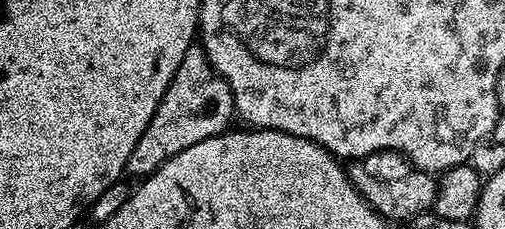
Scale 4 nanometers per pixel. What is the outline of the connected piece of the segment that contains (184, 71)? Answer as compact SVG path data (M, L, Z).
M190 45L183 61L179 61L179 69L175 69L175 77L171 77L171 85L167 85L167 93L163 93L163 101L155 109L155 117L151 117L143 137L135 144L126 172L136 177L152 175L175 153L183 153L183 149L191 149L191 145L199 145L207 137L220 135L230 126L229 118L234 115L233 94L227 81L210 65L204 47Z

